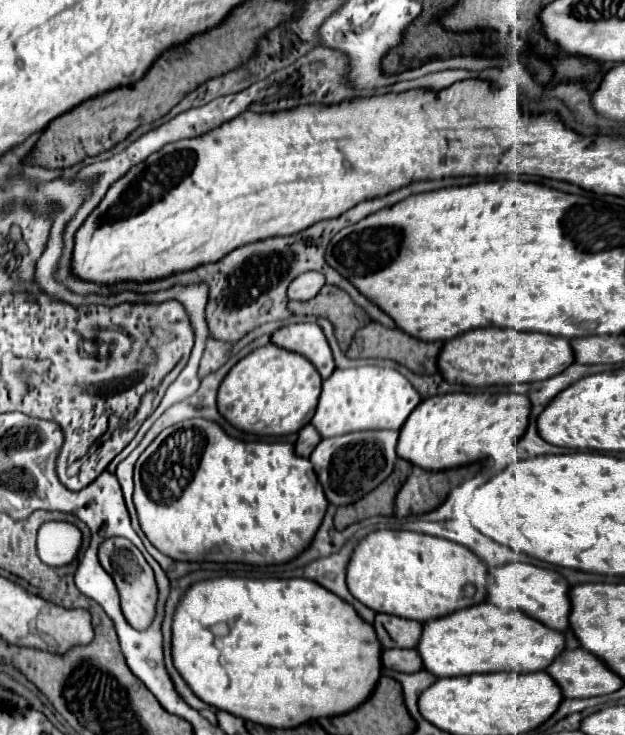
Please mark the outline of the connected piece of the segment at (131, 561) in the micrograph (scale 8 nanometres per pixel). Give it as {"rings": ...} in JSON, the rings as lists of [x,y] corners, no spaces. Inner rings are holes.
{"rings":[[[108,538],[100,544],[98,558],[102,568],[112,576],[122,602],[122,612],[128,620],[128,624],[136,630],[144,630],[152,624],[156,614],[156,602],[158,602],[158,586],[154,580],[154,572],[140,554],[140,550],[126,538]]]}

